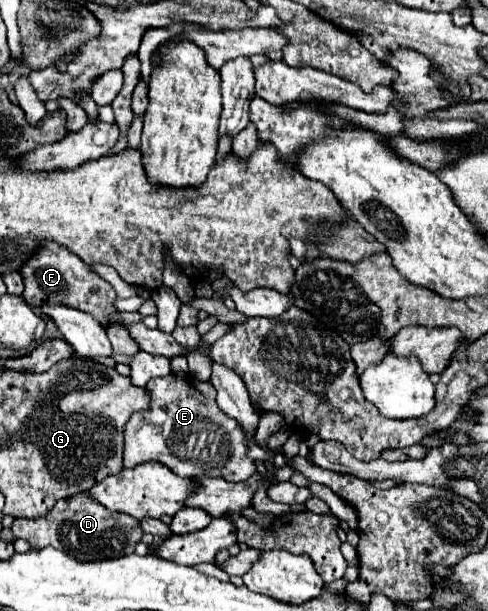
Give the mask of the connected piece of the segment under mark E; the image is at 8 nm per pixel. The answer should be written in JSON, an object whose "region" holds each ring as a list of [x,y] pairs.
{"region":[[[170,373],[166,377],[152,379],[146,389],[152,393],[152,405],[148,411],[134,413],[124,431],[124,467],[132,469],[140,463],[160,461],[180,477],[224,477],[226,481],[246,481],[256,473],[254,461],[246,455],[246,441],[238,423],[224,415],[216,405],[216,391],[210,383],[202,383],[192,375],[178,377]]]}

